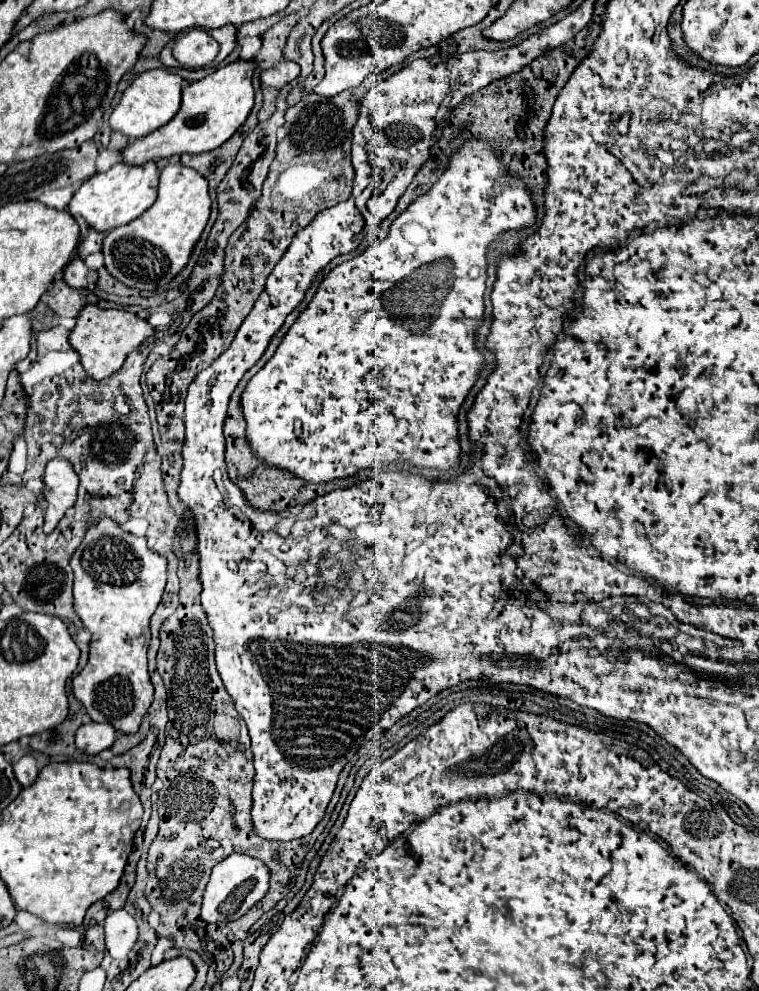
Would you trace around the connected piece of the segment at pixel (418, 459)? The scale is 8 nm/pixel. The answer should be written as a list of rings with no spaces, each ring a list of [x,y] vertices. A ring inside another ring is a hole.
[[[470,138],[464,140],[462,146],[450,156],[446,168],[442,170],[436,184],[422,196],[418,196],[390,226],[390,232],[378,244],[368,246],[362,254],[354,256],[348,262],[338,264],[330,270],[330,274],[318,284],[310,304],[298,314],[298,320],[290,326],[284,334],[276,354],[260,368],[246,384],[240,406],[246,420],[246,442],[256,458],[278,470],[286,470],[296,478],[308,484],[322,484],[332,480],[342,480],[356,476],[360,470],[378,468],[380,464],[390,462],[410,462],[422,468],[436,468],[448,472],[450,468],[458,466],[460,458],[460,440],[458,440],[458,412],[468,396],[470,388],[476,384],[480,370],[484,368],[484,356],[476,348],[476,328],[484,322],[484,290],[486,290],[486,252],[490,244],[508,230],[518,230],[522,226],[532,226],[536,222],[536,208],[532,192],[526,184],[512,176],[508,168],[500,162],[494,142],[484,138]],[[358,316],[354,324],[352,318]]]

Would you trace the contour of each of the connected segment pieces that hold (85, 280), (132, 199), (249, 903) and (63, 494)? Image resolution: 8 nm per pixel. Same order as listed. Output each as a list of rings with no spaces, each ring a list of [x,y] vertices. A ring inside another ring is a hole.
[[[72,258],[70,264],[66,264],[64,268],[64,282],[76,290],[84,290],[90,282],[96,282],[98,274],[90,268],[86,268],[86,264],[80,258]]]
[[[146,162],[146,166],[128,166],[114,164],[104,174],[94,174],[88,178],[72,196],[68,212],[76,218],[84,218],[86,224],[98,232],[108,232],[118,226],[124,226],[146,212],[156,202],[158,190],[158,168],[156,162]]]
[[[230,854],[222,862],[218,862],[212,868],[210,882],[204,890],[202,896],[202,912],[200,918],[204,922],[234,922],[240,916],[244,916],[256,902],[264,898],[268,892],[268,880],[270,880],[270,870],[262,860],[256,860],[246,854]]]
[[[54,458],[48,462],[42,480],[44,480],[44,498],[48,502],[44,516],[44,534],[48,534],[58,526],[66,510],[74,506],[78,492],[78,476],[68,460]]]

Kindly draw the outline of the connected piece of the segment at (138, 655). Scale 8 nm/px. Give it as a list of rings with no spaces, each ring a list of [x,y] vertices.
[[[102,516],[98,524],[92,524],[92,526],[88,528],[86,538],[82,540],[82,544],[76,548],[76,552],[74,552],[72,558],[70,558],[70,566],[72,566],[72,570],[74,570],[74,588],[72,588],[74,610],[76,610],[76,614],[80,616],[84,628],[92,634],[92,638],[90,638],[90,656],[88,656],[88,664],[86,664],[84,670],[72,680],[72,694],[82,702],[82,706],[86,708],[86,712],[90,714],[90,718],[92,718],[94,722],[108,722],[108,724],[112,724],[112,726],[114,726],[118,732],[122,732],[122,734],[134,734],[134,732],[138,732],[138,726],[140,726],[140,722],[142,722],[142,716],[144,716],[146,710],[150,708],[152,696],[154,696],[154,686],[152,686],[152,682],[150,682],[148,664],[146,664],[146,636],[144,636],[144,634],[146,634],[146,630],[148,630],[150,616],[152,616],[154,610],[158,608],[160,598],[162,598],[162,594],[164,594],[164,586],[166,586],[166,558],[162,558],[160,554],[150,552],[148,546],[146,546],[146,542],[144,542],[144,538],[136,538],[136,536],[124,532],[114,520]]]

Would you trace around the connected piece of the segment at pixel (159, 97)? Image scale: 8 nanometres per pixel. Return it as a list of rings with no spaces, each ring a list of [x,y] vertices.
[[[164,68],[158,70],[146,70],[142,72],[122,94],[120,104],[110,114],[110,126],[112,130],[118,130],[126,134],[128,138],[140,138],[146,136],[166,122],[174,118],[174,114],[180,110],[180,92],[184,88],[184,80],[178,74],[172,74]]]

